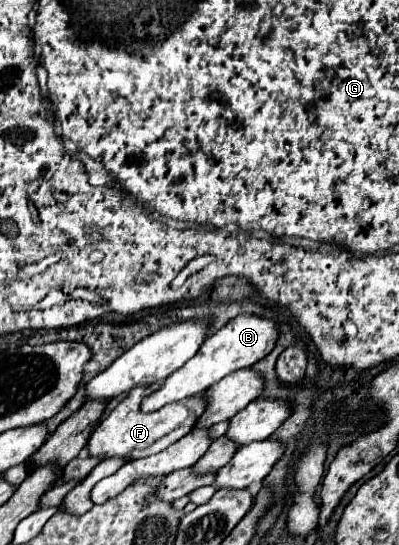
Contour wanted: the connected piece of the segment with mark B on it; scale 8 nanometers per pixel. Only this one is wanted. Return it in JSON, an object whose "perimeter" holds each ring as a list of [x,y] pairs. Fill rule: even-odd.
{"perimeter":[[[256,315],[234,317],[220,331],[210,335],[206,339],[206,343],[202,343],[200,351],[198,351],[198,355],[194,355],[194,359],[186,361],[178,371],[174,371],[174,375],[168,375],[162,385],[158,385],[148,397],[144,397],[144,401],[140,403],[140,411],[150,413],[168,403],[176,403],[186,397],[200,395],[206,391],[206,387],[218,383],[226,375],[230,375],[238,369],[244,369],[244,367],[252,367],[258,359],[266,357],[272,351],[276,337],[278,337],[278,331],[276,331],[274,321],[268,321],[268,319],[262,319]]]}

